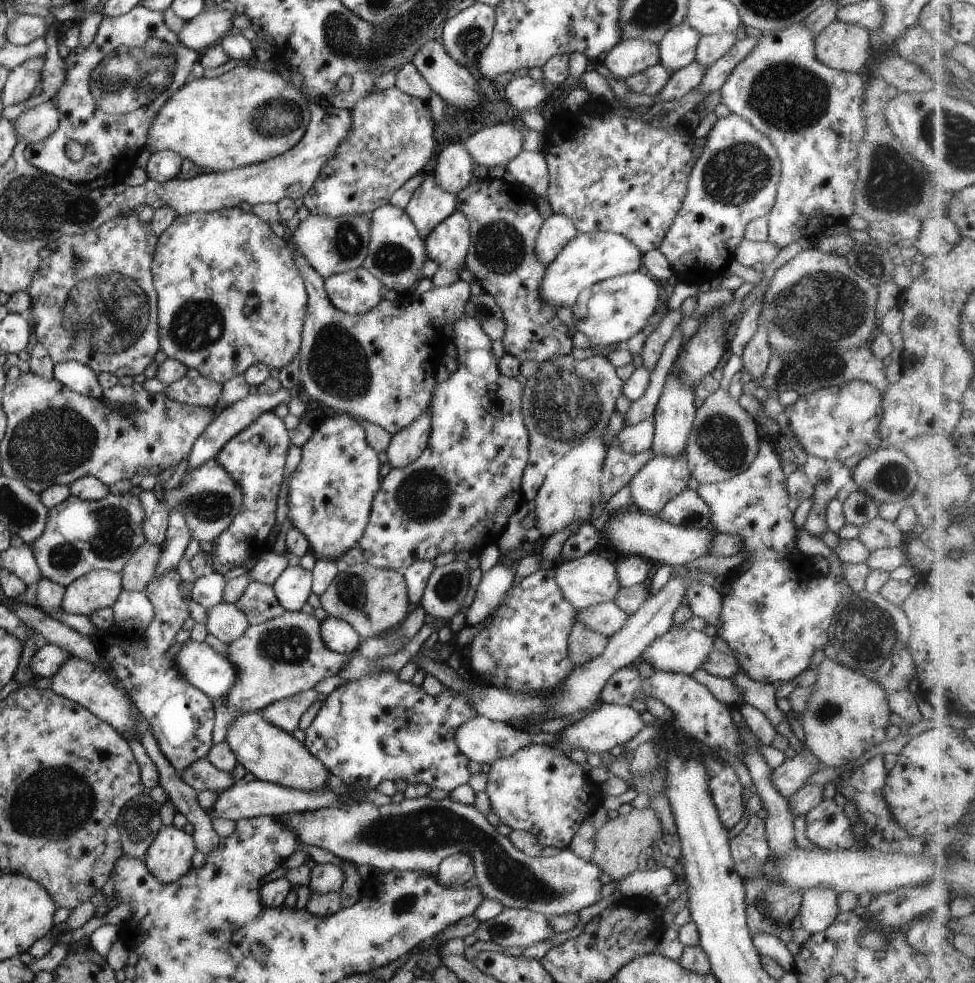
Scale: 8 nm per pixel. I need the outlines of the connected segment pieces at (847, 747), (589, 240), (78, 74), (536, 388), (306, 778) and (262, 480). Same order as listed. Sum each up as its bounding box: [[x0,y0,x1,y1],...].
[[797,656,891,766],[540,231,643,307],[25,5,202,190],[521,354,623,502],[224,709,329,791],[210,410,292,575]]

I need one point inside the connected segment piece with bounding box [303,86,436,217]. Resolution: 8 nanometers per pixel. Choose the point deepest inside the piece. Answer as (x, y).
(392, 138)

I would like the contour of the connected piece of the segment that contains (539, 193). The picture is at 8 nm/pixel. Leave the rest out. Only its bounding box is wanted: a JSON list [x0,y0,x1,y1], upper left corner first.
[505,150,549,197]

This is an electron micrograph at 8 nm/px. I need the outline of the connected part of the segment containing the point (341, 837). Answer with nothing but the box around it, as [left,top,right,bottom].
[281,796,602,916]

